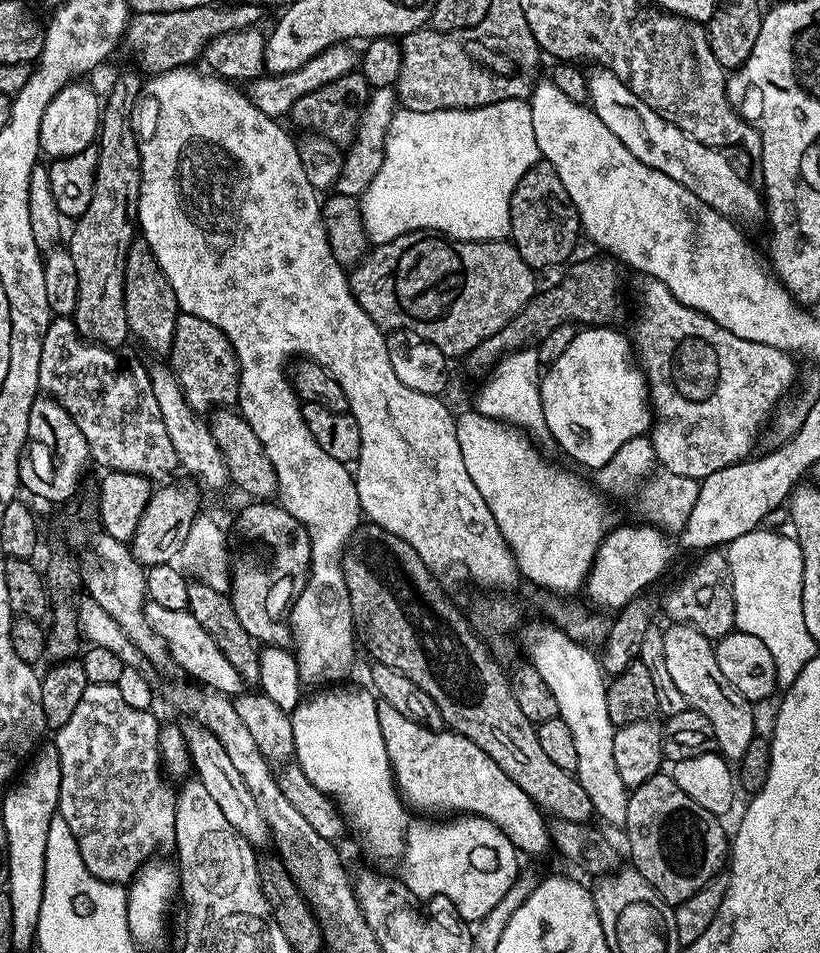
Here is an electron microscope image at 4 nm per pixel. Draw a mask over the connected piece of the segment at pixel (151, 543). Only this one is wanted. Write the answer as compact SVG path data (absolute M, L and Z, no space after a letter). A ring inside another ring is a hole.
M183 478L177 484L165 483L165 488L157 487L149 498L144 513L133 534L130 547L134 558L145 569L159 564L171 564L179 557L182 546L186 542L186 534L190 534L190 526L194 526L196 517L201 515L200 492L202 488L195 479Z

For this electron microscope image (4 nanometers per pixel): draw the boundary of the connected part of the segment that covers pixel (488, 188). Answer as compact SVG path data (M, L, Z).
M527 99L498 101L481 108L433 113L397 110L386 134L382 170L359 197L366 234L373 245L407 232L439 232L453 240L506 240L510 236L510 198L526 170L541 159L534 139L532 106Z

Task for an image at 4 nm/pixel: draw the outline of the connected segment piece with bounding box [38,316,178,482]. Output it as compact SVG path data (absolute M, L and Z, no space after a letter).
M56 316L50 322L42 342L42 363L38 365L40 391L58 401L70 418L74 418L78 430L82 430L86 438L91 459L95 463L97 460L102 469L129 472L147 477L152 482L160 482L168 478L163 476L177 471L174 445L170 443L170 434L166 434L166 426L162 423L162 413L158 411L158 401L154 399L146 364L136 356L120 355L124 354L84 339L76 328L75 319Z

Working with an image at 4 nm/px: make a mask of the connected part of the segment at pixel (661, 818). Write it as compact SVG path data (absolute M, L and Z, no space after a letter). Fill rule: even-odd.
M657 774L646 778L642 786L631 789L622 832L628 835L631 867L650 882L660 897L673 906L686 902L710 878L725 867L730 852L730 836L724 833L721 817L702 810L690 794L685 794L671 775Z

